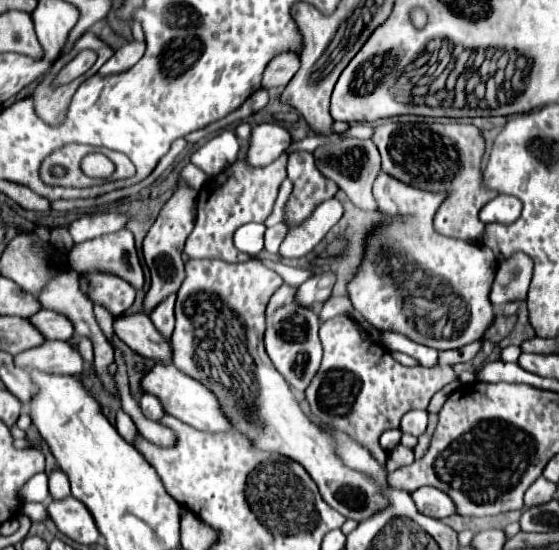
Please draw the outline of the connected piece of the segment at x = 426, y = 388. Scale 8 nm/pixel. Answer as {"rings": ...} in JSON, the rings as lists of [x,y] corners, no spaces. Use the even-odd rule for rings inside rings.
{"rings":[[[337,315],[325,321],[319,329],[319,337],[323,343],[323,363],[305,391],[311,413],[315,419],[321,419],[329,427],[365,445],[365,449],[369,449],[369,453],[373,453],[381,465],[387,461],[387,453],[379,445],[381,433],[387,429],[397,429],[407,411],[427,409],[429,399],[441,387],[457,379],[451,365],[471,361],[481,349],[481,341],[473,341],[461,349],[441,351],[437,369],[419,365],[405,367],[397,363],[381,345],[363,341],[355,321],[349,315]]]}

